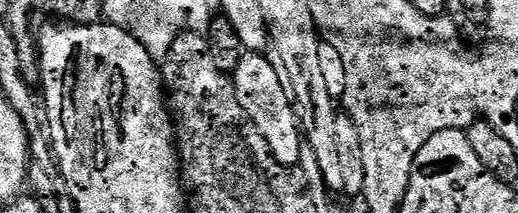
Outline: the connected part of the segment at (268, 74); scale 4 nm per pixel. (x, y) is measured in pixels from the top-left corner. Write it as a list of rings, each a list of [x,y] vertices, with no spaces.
[[[245,53],[242,56],[233,75],[231,71],[233,93],[237,96],[239,105],[245,116],[249,118],[249,122],[255,125],[255,129],[269,146],[269,152],[273,154],[275,161],[287,168],[294,168],[299,157],[299,149],[303,147],[303,134],[293,112],[293,106],[288,103],[287,96],[279,85],[278,75],[275,74],[264,54]]]

